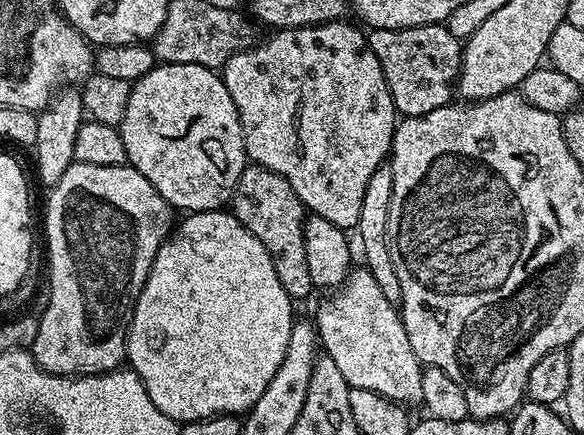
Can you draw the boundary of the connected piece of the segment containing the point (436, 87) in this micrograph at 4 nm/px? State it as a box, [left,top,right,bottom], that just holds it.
[367,23,463,116]

